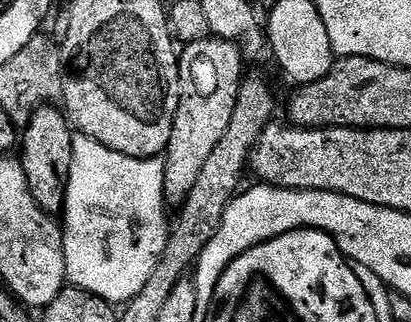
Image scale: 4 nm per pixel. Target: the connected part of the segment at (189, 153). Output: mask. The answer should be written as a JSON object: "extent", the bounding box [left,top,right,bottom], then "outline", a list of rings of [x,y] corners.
{"extent":[164,38,244,206],"outline":[[[207,38],[192,42],[181,49],[178,57],[180,74],[180,102],[172,126],[172,138],[164,153],[164,190],[170,206],[181,206],[203,166],[208,162],[212,150],[224,138],[228,122],[232,122],[232,110],[236,110],[236,98],[242,88],[244,53],[233,40]]]}

